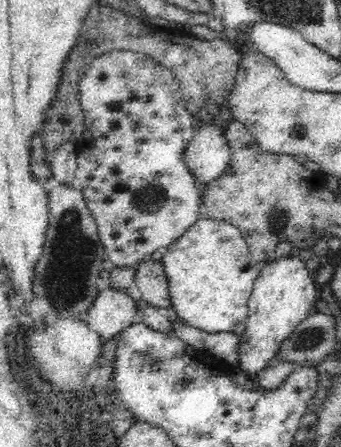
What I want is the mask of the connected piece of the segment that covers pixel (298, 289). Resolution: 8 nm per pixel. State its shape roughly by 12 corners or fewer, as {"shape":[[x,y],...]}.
{"shape":[[306,260],[268,261],[249,296],[238,368],[258,383],[314,312]]}

